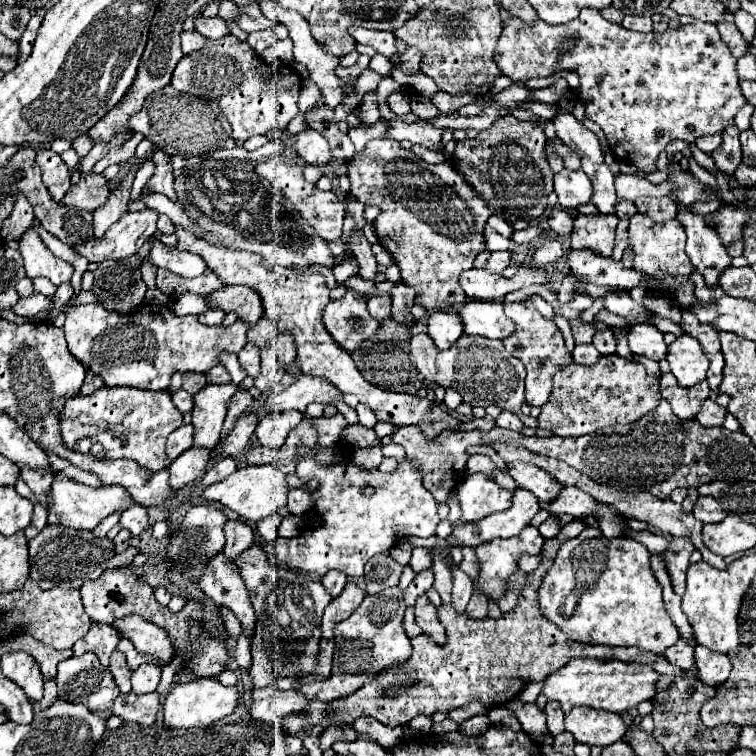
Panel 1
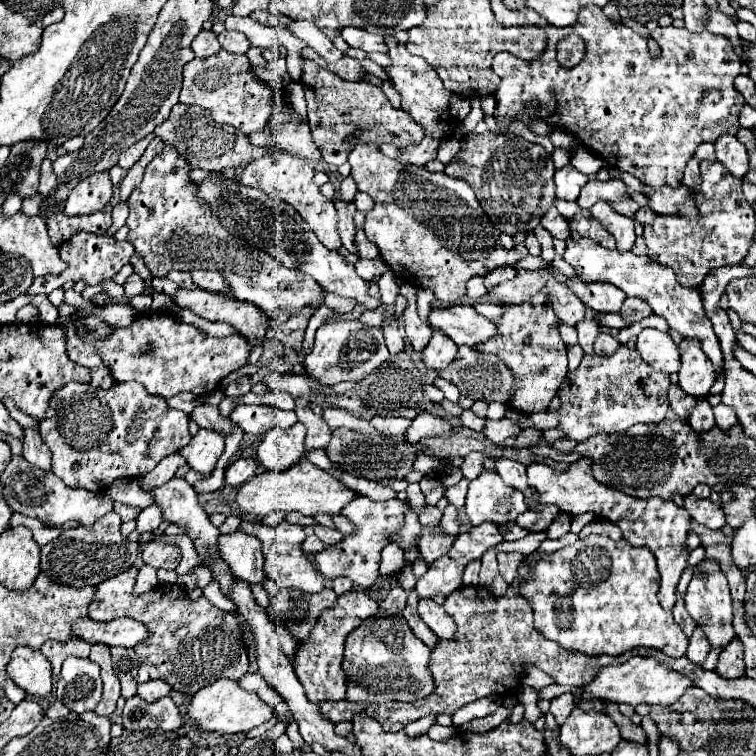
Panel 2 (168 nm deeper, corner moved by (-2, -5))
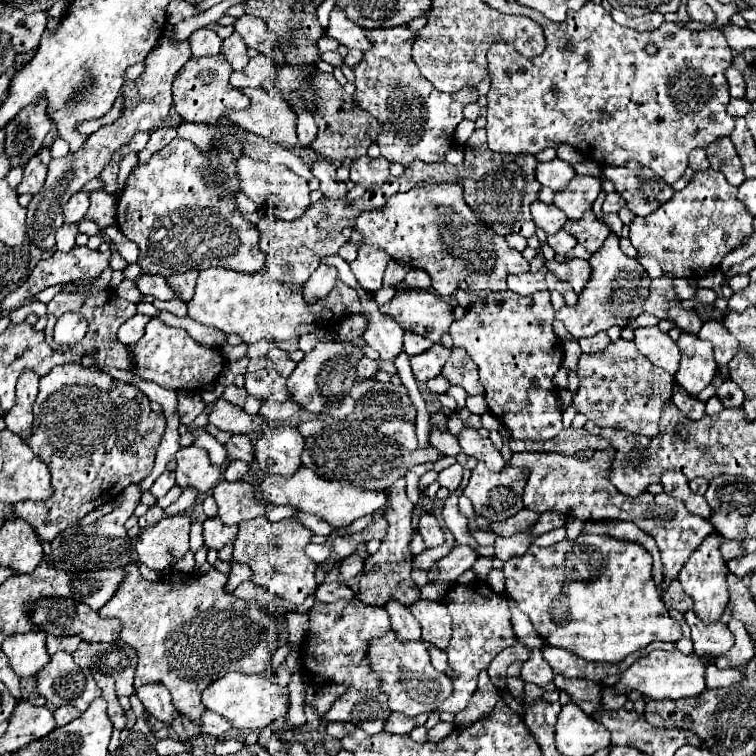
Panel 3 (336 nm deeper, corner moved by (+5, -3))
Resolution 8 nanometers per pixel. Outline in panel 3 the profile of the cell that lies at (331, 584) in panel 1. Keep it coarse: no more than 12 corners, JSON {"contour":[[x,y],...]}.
{"contour":[[357,553],[341,563],[345,581],[363,571],[363,559]]}

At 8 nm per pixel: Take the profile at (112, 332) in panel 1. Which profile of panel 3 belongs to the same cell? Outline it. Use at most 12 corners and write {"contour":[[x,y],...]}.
{"contour":[[153,317],[131,371],[165,389],[215,383],[219,349]]}

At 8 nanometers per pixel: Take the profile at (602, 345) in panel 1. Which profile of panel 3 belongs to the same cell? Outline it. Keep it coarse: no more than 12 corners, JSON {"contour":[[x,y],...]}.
{"contour":[[605,331],[579,339],[583,353],[597,353],[609,345]]}

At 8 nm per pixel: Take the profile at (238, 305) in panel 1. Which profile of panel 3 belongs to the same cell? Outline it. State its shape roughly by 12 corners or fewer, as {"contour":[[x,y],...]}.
{"contour":[[143,273],[137,289],[155,299],[175,299],[163,275]]}

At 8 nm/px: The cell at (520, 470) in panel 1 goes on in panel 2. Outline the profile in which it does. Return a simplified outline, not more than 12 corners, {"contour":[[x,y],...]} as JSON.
{"contour":[[496,459],[502,481],[520,489],[526,505],[538,501],[528,485],[526,465],[514,459]]}

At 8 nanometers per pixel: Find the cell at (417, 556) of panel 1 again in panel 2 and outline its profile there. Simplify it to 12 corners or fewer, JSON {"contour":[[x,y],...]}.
{"contour":[[424,527],[418,557],[432,565],[450,549],[454,537]]}

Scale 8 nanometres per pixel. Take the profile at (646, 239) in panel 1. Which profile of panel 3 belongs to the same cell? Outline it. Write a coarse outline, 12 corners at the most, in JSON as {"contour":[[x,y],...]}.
{"contour":[[697,171],[629,239],[665,273],[703,277],[753,233],[737,187]]}

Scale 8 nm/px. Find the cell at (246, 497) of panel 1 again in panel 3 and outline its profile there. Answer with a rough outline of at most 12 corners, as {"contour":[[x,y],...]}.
{"contour":[[271,475],[265,499],[333,527],[381,511],[387,493],[317,477]]}

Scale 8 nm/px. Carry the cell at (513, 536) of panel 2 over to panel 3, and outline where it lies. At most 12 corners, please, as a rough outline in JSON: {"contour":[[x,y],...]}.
{"contour":[[455,546],[429,548],[415,556],[412,566],[429,570],[436,561],[446,556]]}

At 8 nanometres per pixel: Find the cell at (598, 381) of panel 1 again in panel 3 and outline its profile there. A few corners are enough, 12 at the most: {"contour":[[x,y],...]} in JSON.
{"contour":[[633,341],[579,359],[573,403],[595,425],[647,437],[673,377]]}

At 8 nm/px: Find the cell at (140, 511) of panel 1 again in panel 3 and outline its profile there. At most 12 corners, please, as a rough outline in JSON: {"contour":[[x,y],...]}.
{"contour":[[153,505],[143,517],[139,527],[153,527],[163,519],[163,509]]}

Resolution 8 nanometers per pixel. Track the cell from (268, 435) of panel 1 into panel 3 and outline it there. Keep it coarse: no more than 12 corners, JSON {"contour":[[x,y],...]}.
{"contour":[[291,425],[263,433],[255,457],[267,475],[301,467],[303,437]]}

